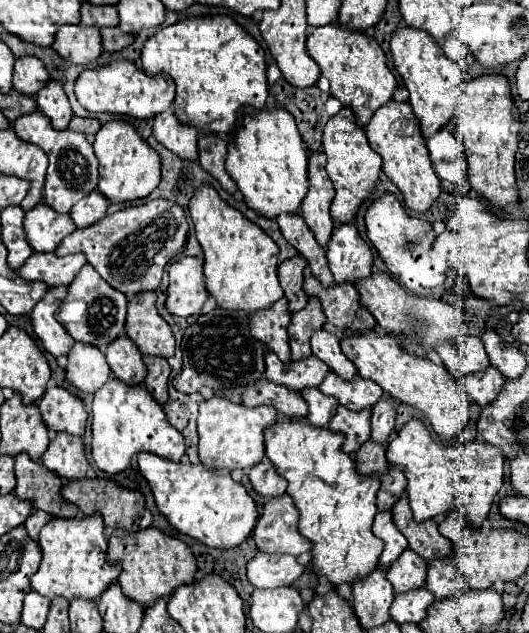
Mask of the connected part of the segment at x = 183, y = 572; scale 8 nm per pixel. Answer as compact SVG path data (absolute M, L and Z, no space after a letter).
M158 528L138 530L134 534L108 530L108 560L110 564L118 562L122 566L118 584L124 596L138 602L142 608L150 608L158 598L170 598L178 586L194 584L194 576L198 572L192 550L184 542L166 536Z

